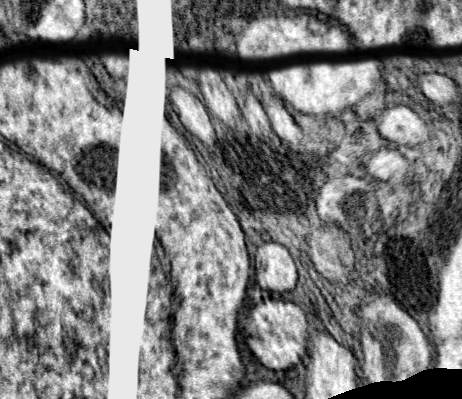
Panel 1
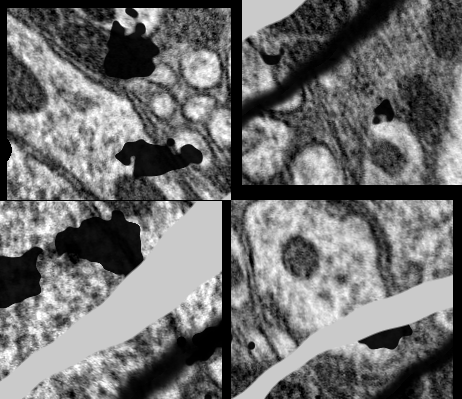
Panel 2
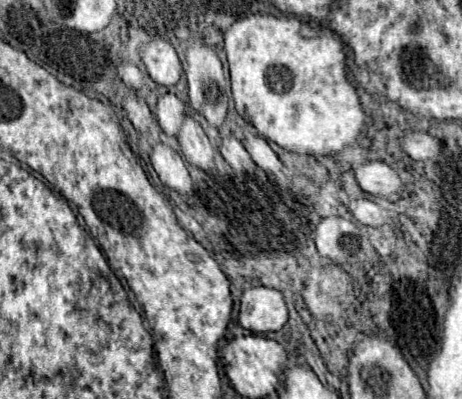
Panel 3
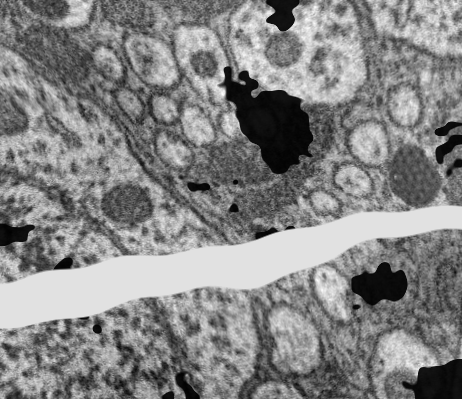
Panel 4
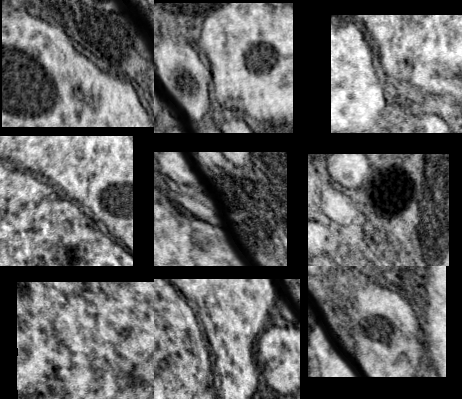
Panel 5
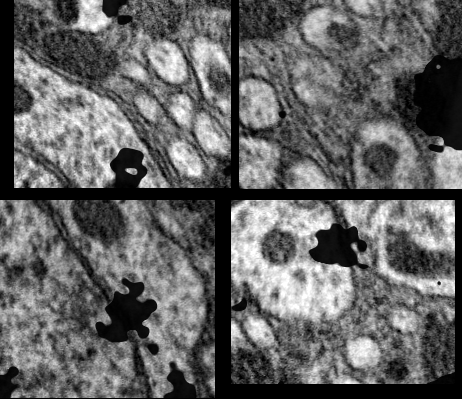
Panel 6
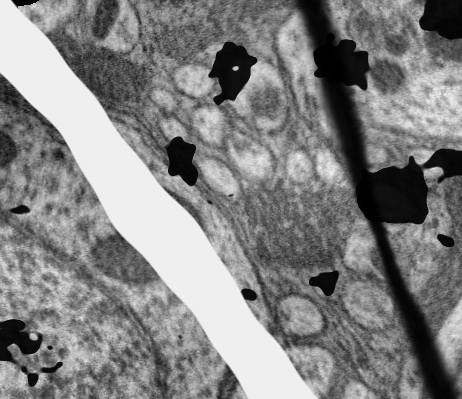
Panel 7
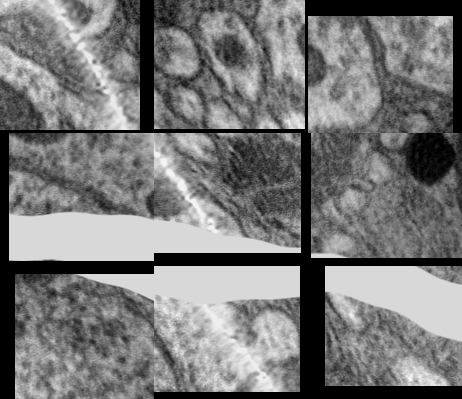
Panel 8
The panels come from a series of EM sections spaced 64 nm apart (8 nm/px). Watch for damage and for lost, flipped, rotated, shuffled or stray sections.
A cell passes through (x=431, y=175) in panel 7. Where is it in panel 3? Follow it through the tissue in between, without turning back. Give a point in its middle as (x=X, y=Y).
(x=421, y=146)

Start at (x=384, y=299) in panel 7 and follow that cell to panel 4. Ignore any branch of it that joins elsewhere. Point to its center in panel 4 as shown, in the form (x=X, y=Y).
(x=334, y=290)

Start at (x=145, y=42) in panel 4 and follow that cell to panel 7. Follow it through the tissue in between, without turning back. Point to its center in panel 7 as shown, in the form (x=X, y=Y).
(x=194, y=79)

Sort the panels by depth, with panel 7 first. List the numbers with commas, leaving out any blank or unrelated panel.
7, 1, 3, 6, 2, 5, 8, 4

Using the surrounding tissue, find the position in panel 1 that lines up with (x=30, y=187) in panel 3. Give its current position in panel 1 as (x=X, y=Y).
(x=8, y=160)

